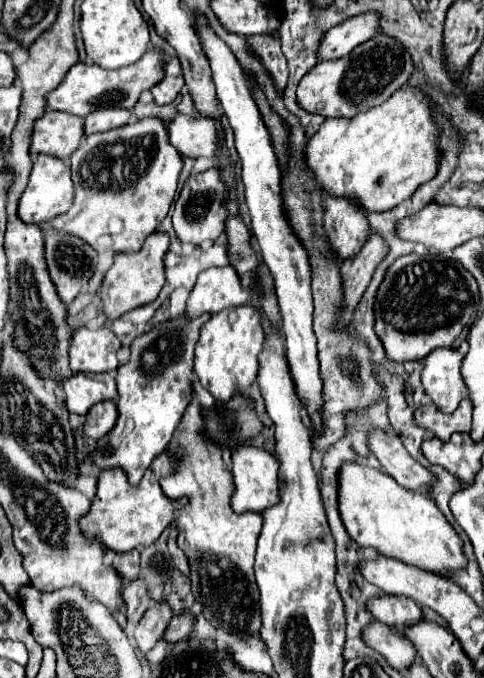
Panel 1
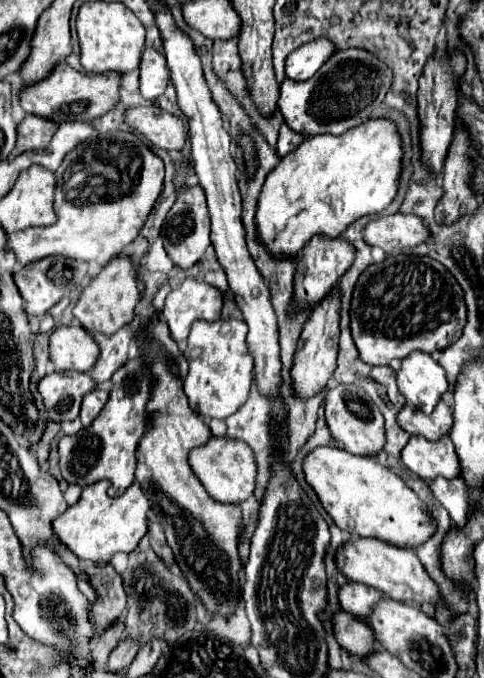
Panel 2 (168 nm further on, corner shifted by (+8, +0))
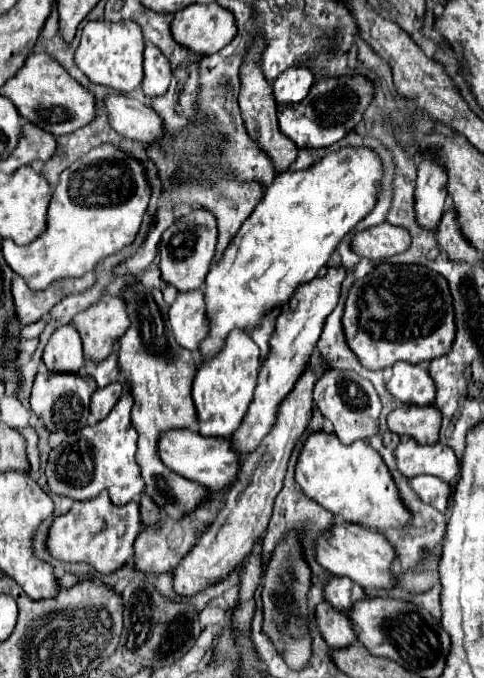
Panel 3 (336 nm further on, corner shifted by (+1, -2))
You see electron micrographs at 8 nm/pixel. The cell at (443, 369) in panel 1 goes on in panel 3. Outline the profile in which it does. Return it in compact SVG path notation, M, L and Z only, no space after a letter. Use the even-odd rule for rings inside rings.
M397 362L391 368L391 378L387 382L389 392L407 406L431 406L435 400L435 382L427 368L421 364Z

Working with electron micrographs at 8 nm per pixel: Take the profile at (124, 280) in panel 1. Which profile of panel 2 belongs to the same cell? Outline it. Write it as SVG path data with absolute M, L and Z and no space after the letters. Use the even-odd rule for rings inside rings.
M114 258L110 264L106 264L92 280L90 284L82 290L72 314L76 320L80 320L82 328L88 332L100 332L100 334L114 334L126 324L132 322L134 318L134 308L140 302L140 292L138 292L138 278L134 272L134 266L130 258Z

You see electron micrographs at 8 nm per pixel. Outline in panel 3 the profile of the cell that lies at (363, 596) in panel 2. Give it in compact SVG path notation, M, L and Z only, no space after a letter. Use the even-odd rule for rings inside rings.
M331 578L331 582L325 586L325 600L339 612L349 612L355 606L355 602L363 598L363 588L349 578Z

